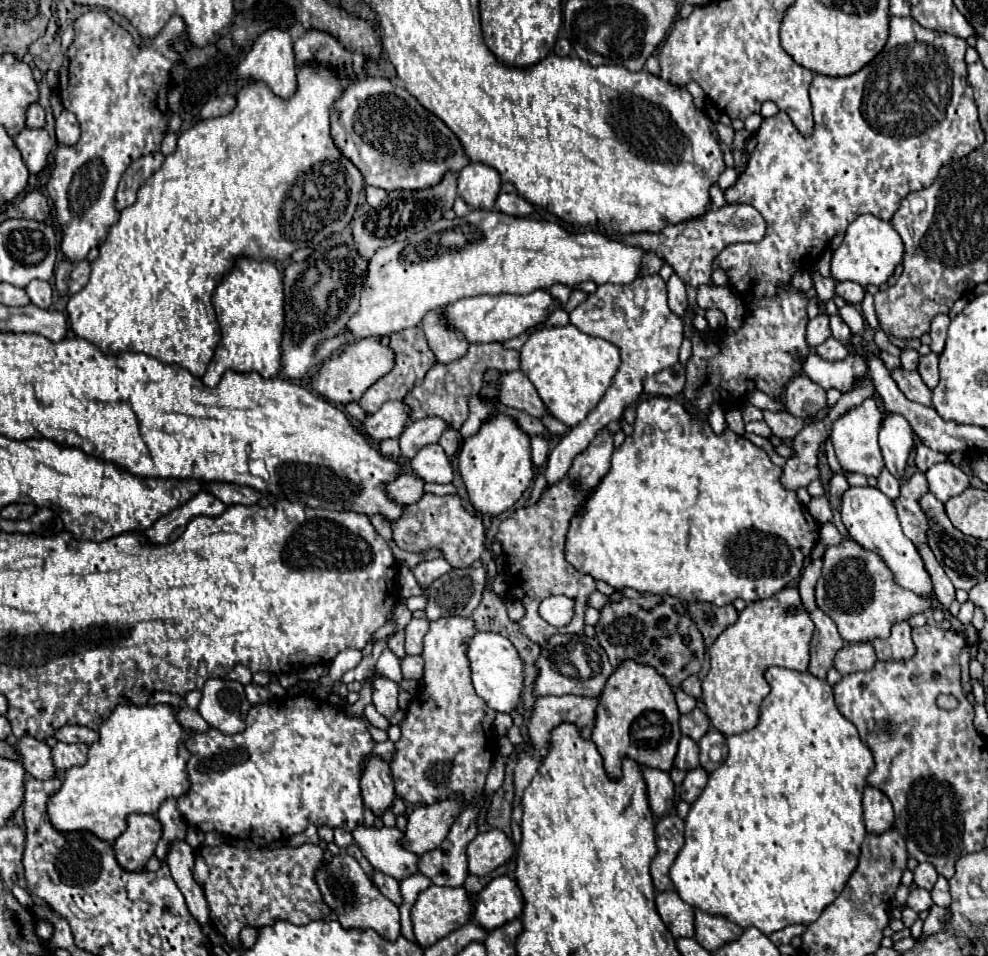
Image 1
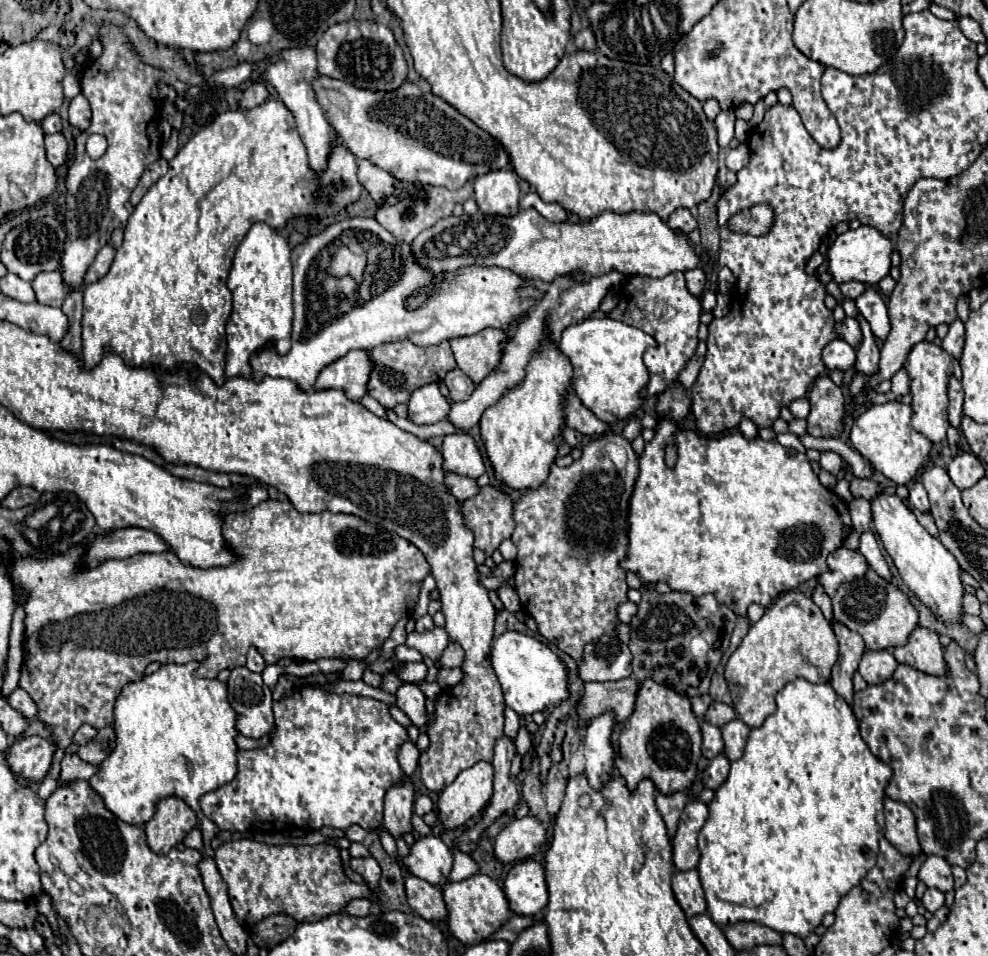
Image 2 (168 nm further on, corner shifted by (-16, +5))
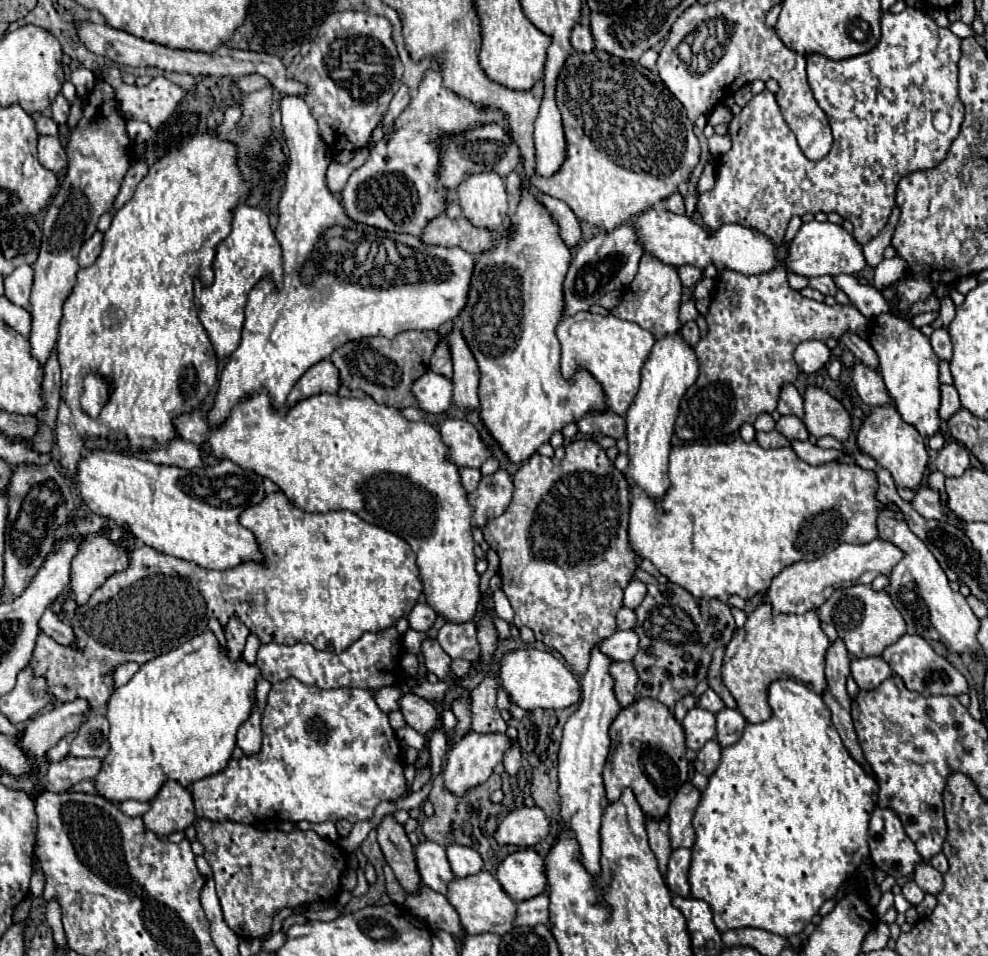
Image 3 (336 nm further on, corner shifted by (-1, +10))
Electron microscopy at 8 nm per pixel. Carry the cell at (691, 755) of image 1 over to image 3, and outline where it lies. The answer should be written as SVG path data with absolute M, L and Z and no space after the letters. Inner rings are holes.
M691 708L683 720L683 730L687 738L687 746L691 750L701 750L705 742L715 738L715 714L705 708Z

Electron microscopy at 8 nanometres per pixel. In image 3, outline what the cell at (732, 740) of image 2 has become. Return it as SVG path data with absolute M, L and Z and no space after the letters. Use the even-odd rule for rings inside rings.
M723 708L721 712L717 712L717 742L727 748L731 744L735 744L745 728L747 720L739 710L731 710L731 708Z

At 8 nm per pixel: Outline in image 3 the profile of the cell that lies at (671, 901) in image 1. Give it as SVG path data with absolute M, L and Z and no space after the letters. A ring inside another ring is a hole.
M677 848L671 854L669 860L669 870L667 870L667 886L673 894L679 896L691 896L691 888L689 888L689 880L687 880L687 872L691 866L691 850L689 848Z

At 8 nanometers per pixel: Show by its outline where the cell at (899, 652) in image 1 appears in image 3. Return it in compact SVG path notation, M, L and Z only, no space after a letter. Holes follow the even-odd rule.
M909 634L901 636L895 644L885 648L883 660L891 666L893 674L897 674L905 682L909 690L915 690L923 696L959 696L963 692L969 692L963 674L957 672L955 668L943 668L941 664L949 666L949 662L945 662L945 658L935 654L935 650L921 636L909 636Z

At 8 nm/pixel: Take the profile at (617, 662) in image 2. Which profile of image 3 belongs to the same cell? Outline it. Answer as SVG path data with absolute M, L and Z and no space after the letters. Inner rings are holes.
M617 630L613 636L605 638L605 652L613 656L615 662L633 660L639 648L639 636L633 630Z

